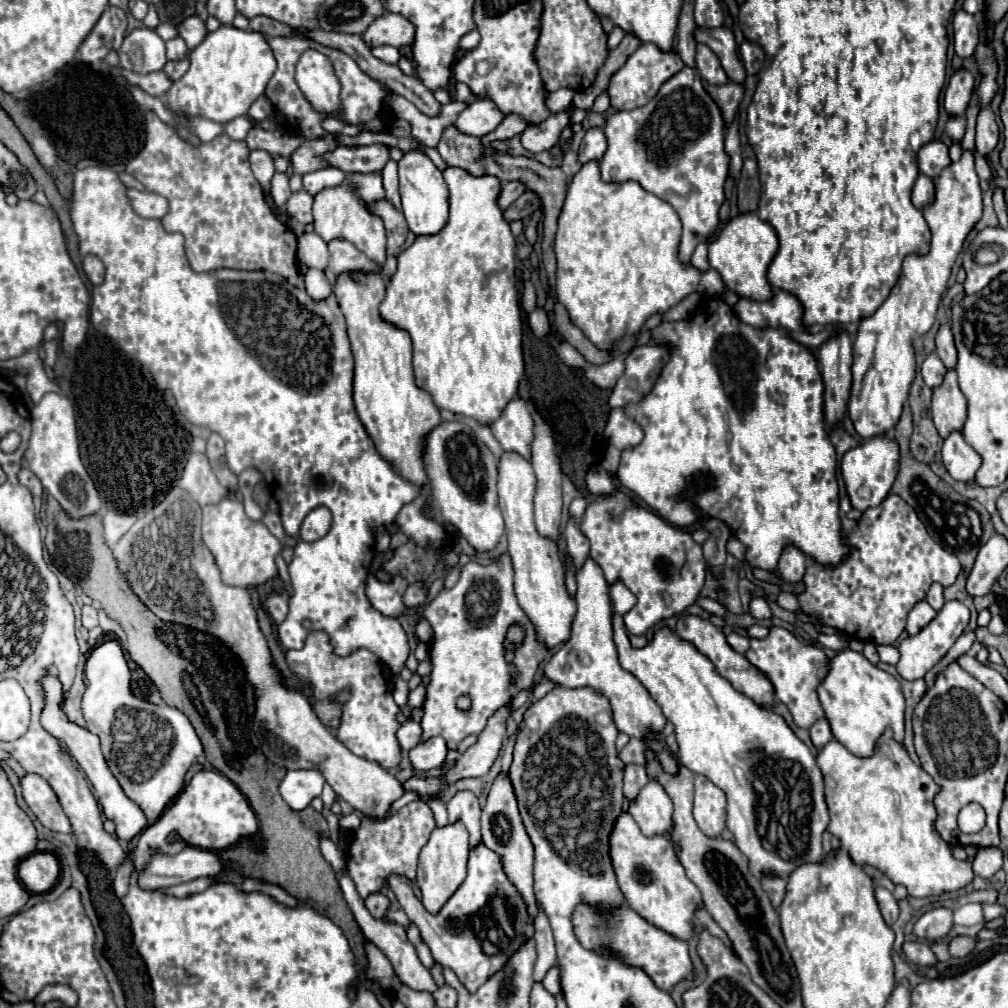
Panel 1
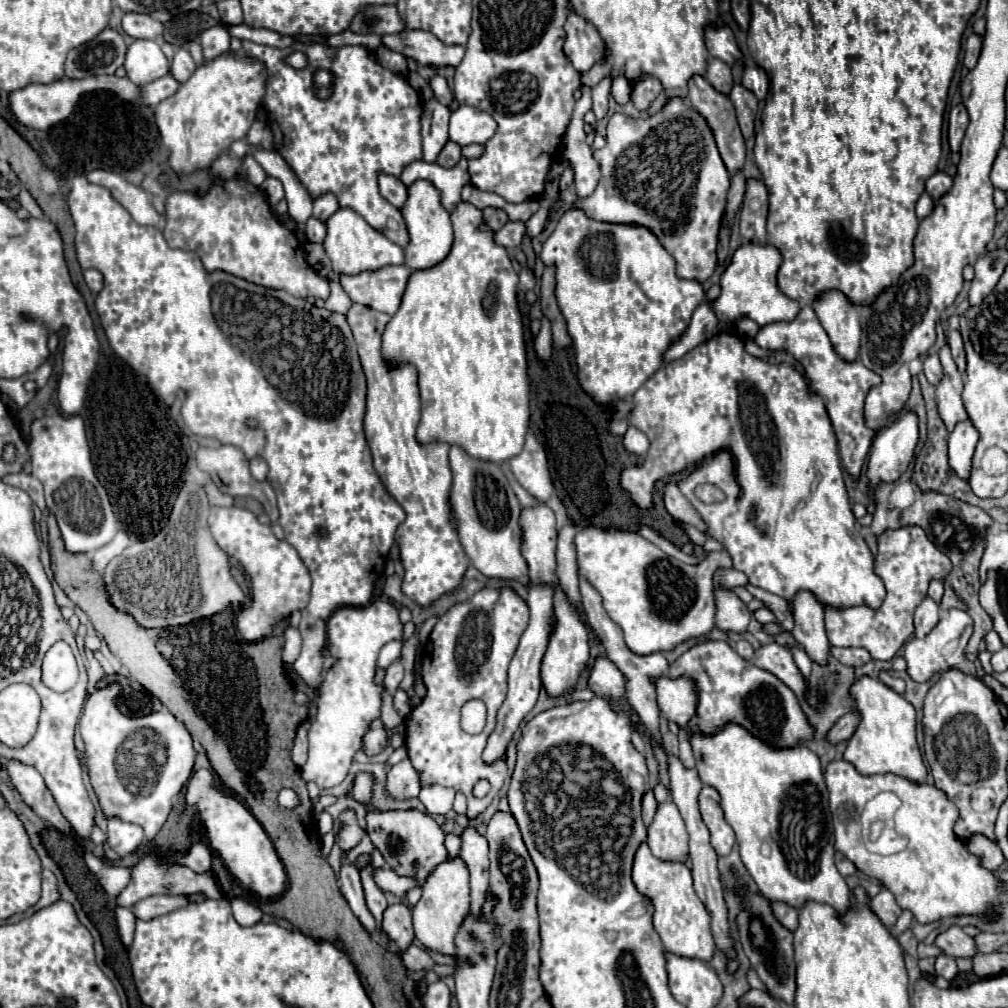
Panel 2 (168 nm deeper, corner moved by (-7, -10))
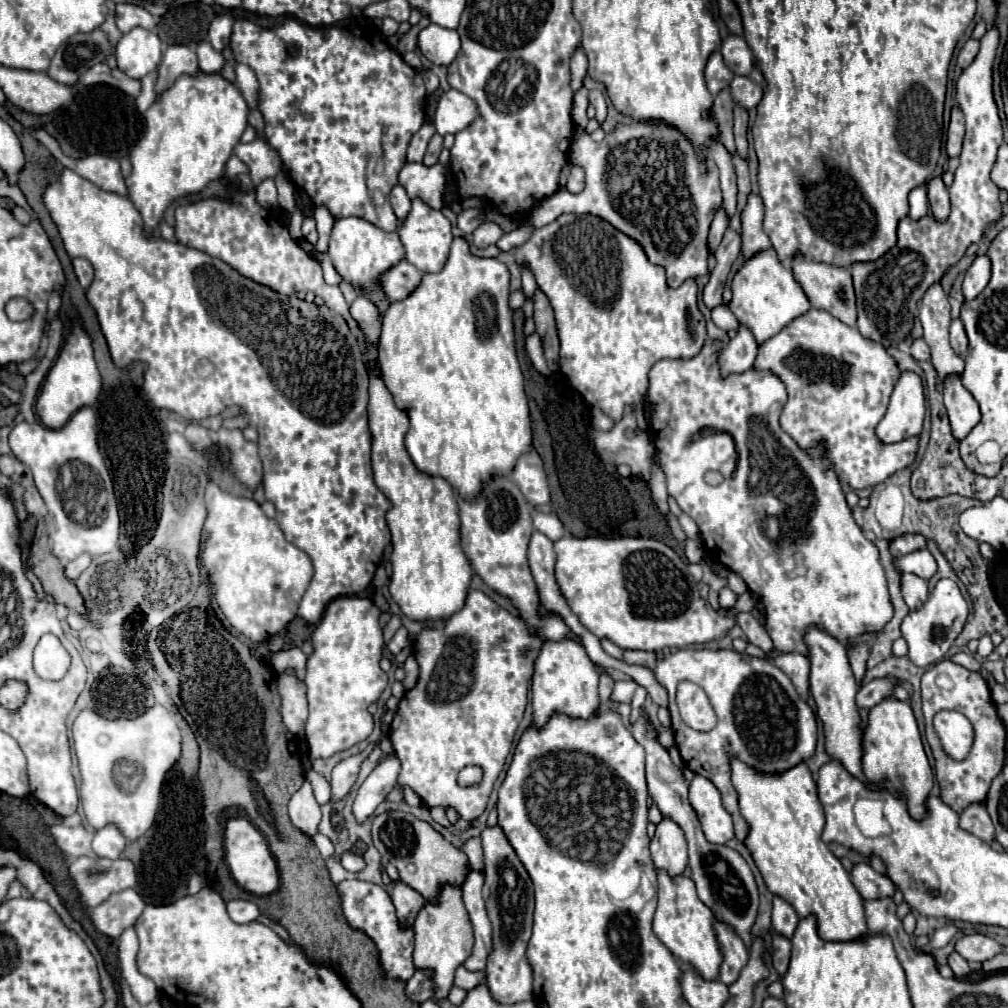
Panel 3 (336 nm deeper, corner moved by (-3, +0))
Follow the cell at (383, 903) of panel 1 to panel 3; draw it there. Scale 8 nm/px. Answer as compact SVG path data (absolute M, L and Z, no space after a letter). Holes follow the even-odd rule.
M403 882L395 884L395 890L391 892L391 900L395 904L401 928L409 928L413 924L419 908L425 904L423 896L419 896L419 892L415 892L411 886L407 886Z

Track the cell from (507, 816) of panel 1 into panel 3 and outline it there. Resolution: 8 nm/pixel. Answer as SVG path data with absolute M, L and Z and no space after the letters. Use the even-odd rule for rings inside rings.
M487 826L481 832L483 840L483 858L485 858L485 886L483 898L487 906L487 914L493 926L493 950L487 958L487 986L497 1004L519 1004L525 1000L533 1000L533 976L531 966L525 958L527 940L531 938L533 924L533 908L535 908L535 892L527 870L515 850L511 848L507 836L497 826Z

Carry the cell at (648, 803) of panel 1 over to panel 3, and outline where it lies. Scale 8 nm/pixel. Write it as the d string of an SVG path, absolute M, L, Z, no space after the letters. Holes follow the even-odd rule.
M663 816L663 820L657 824L655 836L651 838L649 850L657 868L665 868L671 876L683 874L687 866L687 840L679 824Z

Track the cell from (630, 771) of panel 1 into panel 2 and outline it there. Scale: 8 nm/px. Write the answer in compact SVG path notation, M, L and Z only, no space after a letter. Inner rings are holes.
M647 790L643 796L643 822L645 822L645 826L651 826L655 810L657 810L657 802L653 798L653 792Z

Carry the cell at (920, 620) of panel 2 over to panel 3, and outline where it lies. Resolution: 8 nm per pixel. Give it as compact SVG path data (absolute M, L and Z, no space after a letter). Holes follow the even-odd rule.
M901 574L901 592L909 608L919 608L927 600L927 582L915 574Z

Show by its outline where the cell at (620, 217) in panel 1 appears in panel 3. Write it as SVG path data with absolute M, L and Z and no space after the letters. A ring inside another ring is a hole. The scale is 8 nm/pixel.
M561 214L555 222L543 226L543 228L537 228L531 234L531 238L515 252L515 258L517 258L517 264L523 264L523 262L529 264L529 268L533 270L533 274L537 278L537 286L547 294L547 298L549 298L549 302L551 302L551 306L555 310L555 320L557 320L557 330L559 330L559 340L561 340L561 370L567 376L569 384L587 402L597 404L615 422L623 416L627 406L643 402L643 398L647 394L647 386L649 386L647 372L657 360L661 360L661 358L691 358L707 342L705 320L703 320L703 316L701 316L701 312L697 308L697 292L699 290L697 290L695 280L685 280L679 288L669 288L663 268L659 268L657 264L651 264L647 260L647 254L643 252L643 248L639 248L639 244L635 240L631 240L631 236L619 232L617 228L607 224L603 218L597 218L597 216L591 216L591 214L583 214L583 216L581 214Z

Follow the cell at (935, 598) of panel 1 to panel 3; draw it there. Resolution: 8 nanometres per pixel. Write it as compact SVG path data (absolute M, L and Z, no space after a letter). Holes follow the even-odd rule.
M917 550L917 552L905 554L903 558L893 560L893 564L899 572L917 574L923 580L931 580L933 574L937 572L937 562L929 550Z

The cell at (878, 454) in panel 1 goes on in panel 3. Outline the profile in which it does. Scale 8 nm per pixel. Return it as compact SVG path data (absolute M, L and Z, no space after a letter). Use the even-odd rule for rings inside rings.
M903 372L891 394L887 414L877 424L875 434L883 444L895 444L907 440L911 436L921 434L923 416L925 416L925 396L921 378L913 372Z

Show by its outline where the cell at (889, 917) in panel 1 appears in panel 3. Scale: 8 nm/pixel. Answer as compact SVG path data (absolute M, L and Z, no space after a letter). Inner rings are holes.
M857 864L851 872L851 880L863 900L879 900L879 896L891 896L895 894L895 884L887 874L875 872L869 864Z

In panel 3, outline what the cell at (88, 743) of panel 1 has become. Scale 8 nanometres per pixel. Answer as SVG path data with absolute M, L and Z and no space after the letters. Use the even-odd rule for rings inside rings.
M107 824L107 828L101 828L99 832L95 832L93 850L101 858L119 858L125 844L127 844L127 840L119 832L119 828L115 828L113 824Z

